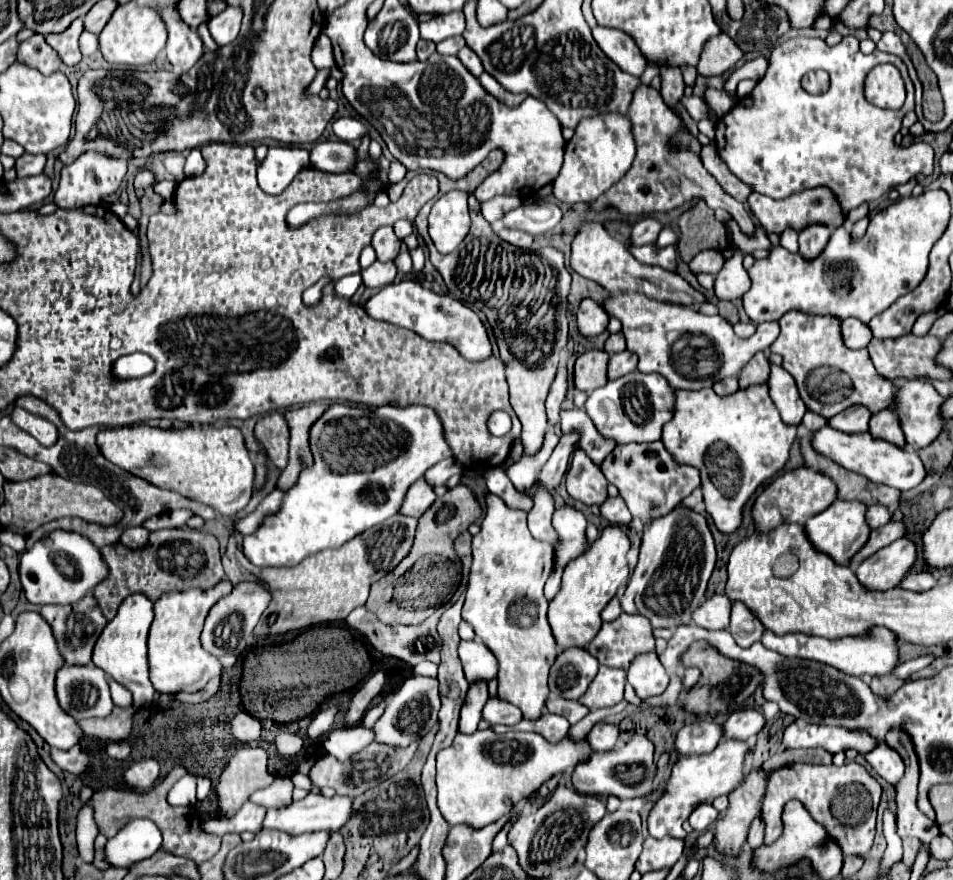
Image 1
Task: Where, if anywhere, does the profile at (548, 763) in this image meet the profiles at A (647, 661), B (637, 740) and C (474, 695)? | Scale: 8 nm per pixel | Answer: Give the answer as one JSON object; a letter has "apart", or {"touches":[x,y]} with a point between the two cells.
{"A":"apart","B":{"touches":[582,762]},"C":{"touches":[468,734]}}

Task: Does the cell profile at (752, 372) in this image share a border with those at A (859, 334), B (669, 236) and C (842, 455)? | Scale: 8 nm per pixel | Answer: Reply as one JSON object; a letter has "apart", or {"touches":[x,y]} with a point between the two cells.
{"A":"apart","B":"apart","C":"apart"}

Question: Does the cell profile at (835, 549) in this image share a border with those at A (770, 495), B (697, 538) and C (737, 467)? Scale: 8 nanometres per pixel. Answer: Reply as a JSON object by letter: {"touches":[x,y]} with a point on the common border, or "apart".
{"A":{"touches":[821,512]},"B":"apart","C":"apart"}

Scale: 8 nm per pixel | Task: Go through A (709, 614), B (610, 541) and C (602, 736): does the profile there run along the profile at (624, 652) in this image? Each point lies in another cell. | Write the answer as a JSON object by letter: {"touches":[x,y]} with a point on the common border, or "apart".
{"A":"apart","B":{"touches":[596,635]},"C":"apart"}

